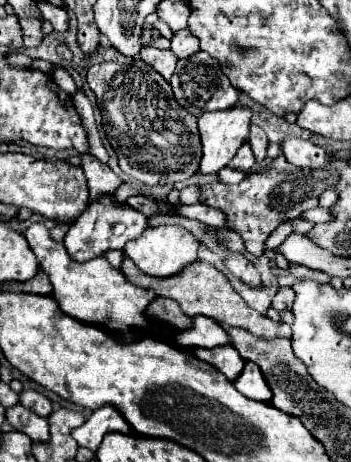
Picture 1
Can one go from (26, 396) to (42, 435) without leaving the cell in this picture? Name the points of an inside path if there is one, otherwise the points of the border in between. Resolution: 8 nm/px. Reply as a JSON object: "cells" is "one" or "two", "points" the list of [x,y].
{"cells":"two","points":[[20,402],[21,405],[24,405],[25,407],[27,407],[27,409],[31,409],[31,411],[38,413],[41,417],[48,418]]}

